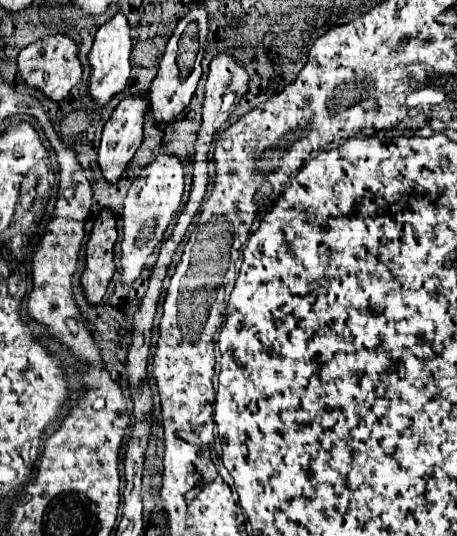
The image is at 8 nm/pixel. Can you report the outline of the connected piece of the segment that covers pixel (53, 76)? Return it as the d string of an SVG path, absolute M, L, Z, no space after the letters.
M55 35L31 43L17 55L17 77L25 85L39 89L47 99L55 103L59 103L69 95L69 91L79 83L81 73L83 69L81 69L81 61L77 59L77 45L65 35Z

